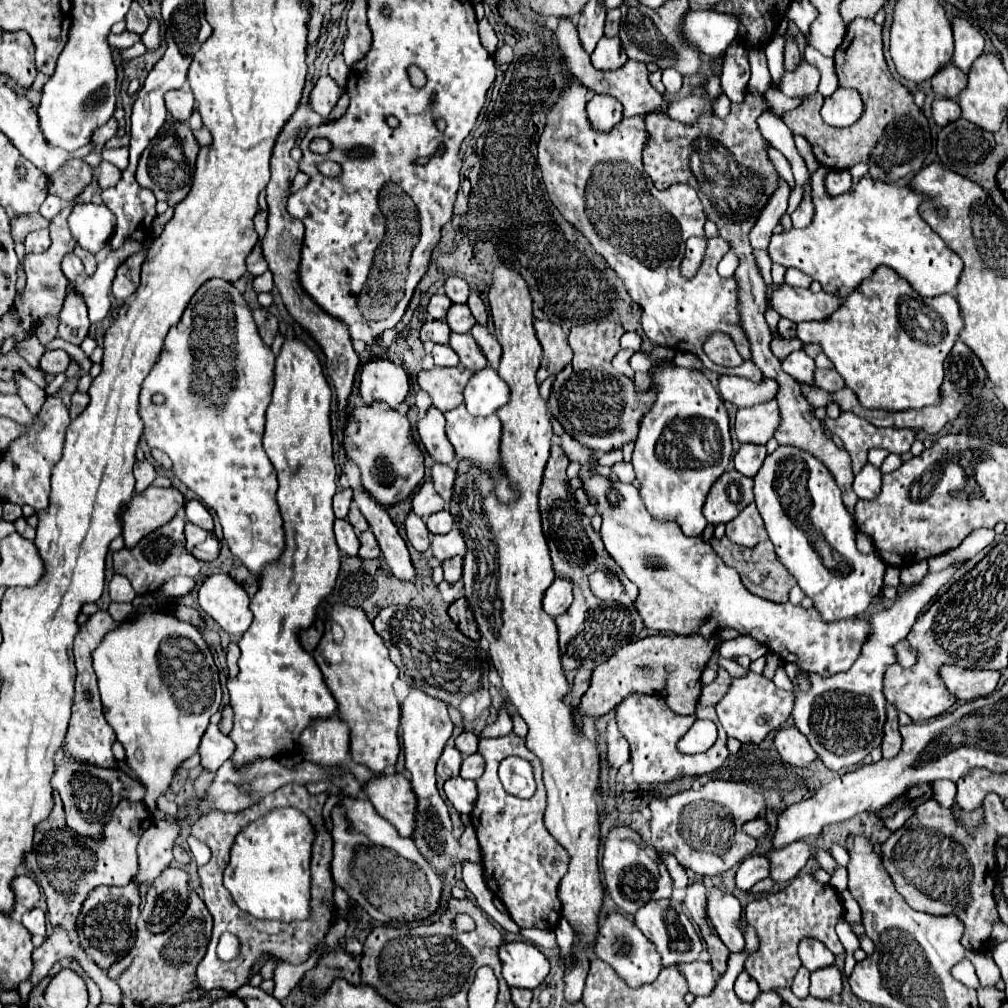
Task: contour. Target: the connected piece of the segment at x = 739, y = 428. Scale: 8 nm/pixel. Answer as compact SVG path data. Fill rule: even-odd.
M771 400L769 404L759 404L753 408L741 408L735 420L735 432L741 444L767 444L777 426L779 426L779 408L777 402Z

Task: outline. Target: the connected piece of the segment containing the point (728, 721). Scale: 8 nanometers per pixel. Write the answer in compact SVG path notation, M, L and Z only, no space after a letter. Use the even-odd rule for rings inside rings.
M749 672L743 678L735 678L725 698L715 706L725 732L731 738L737 738L739 742L753 744L763 742L763 738L771 730L777 730L789 718L789 708L793 708L793 692L777 688L771 680L755 672Z

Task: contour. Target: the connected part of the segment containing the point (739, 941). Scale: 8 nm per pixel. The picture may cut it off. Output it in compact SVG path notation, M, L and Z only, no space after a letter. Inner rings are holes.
M713 888L707 892L707 910L713 926L723 938L723 944L731 952L743 952L745 938L743 938L743 932L737 928L737 922L741 920L739 900L731 894L723 894L721 890Z

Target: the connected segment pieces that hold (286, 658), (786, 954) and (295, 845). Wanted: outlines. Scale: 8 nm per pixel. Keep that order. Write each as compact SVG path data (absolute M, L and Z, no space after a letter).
M287 340L281 348L281 354L275 360L275 388L273 400L267 408L267 424L263 434L263 448L279 476L277 506L283 518L285 550L277 560L267 562L261 570L259 590L249 604L249 610L253 612L253 624L239 640L239 674L227 680L231 708L235 712L233 730L229 732L229 738L237 746L231 760L237 768L253 764L257 760L277 758L283 754L283 750L293 750L293 742L299 740L299 734L305 728L309 728L313 720L327 720L337 716L337 700L325 686L315 658L309 652L305 652L299 642L299 632L315 622L317 608L333 592L341 566L339 548L333 536L335 516L331 500L337 492L337 472L331 448L329 404L331 388L323 376L323 368L319 364L317 354L303 342Z
M811 874L797 876L789 882L789 886L775 894L765 894L753 900L745 908L745 922L757 928L761 938L761 946L757 952L749 954L745 960L745 970L757 980L761 990L789 988L797 970L801 968L801 960L797 954L797 946L803 938L815 938L823 942L833 954L845 952L843 944L835 934L835 924L843 916L839 894L829 884L819 884Z
M275 808L265 816L249 822L237 836L231 848L231 860L225 868L225 888L243 912L261 920L307 920L311 916L311 846L315 838L311 820L295 808Z

